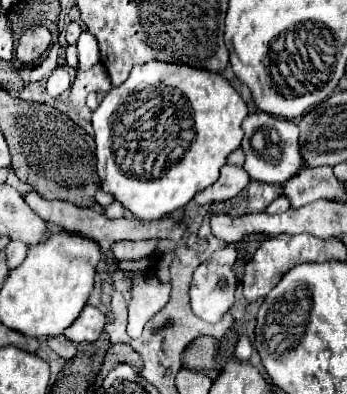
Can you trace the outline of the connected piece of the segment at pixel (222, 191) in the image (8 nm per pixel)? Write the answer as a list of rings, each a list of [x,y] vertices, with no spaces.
[[[223,165],[221,167],[221,175],[219,179],[199,191],[195,195],[195,203],[197,205],[205,205],[205,203],[215,203],[215,201],[227,201],[227,199],[233,199],[235,195],[239,195],[247,185],[249,185],[249,175],[245,173],[243,167],[231,167],[231,165]]]

